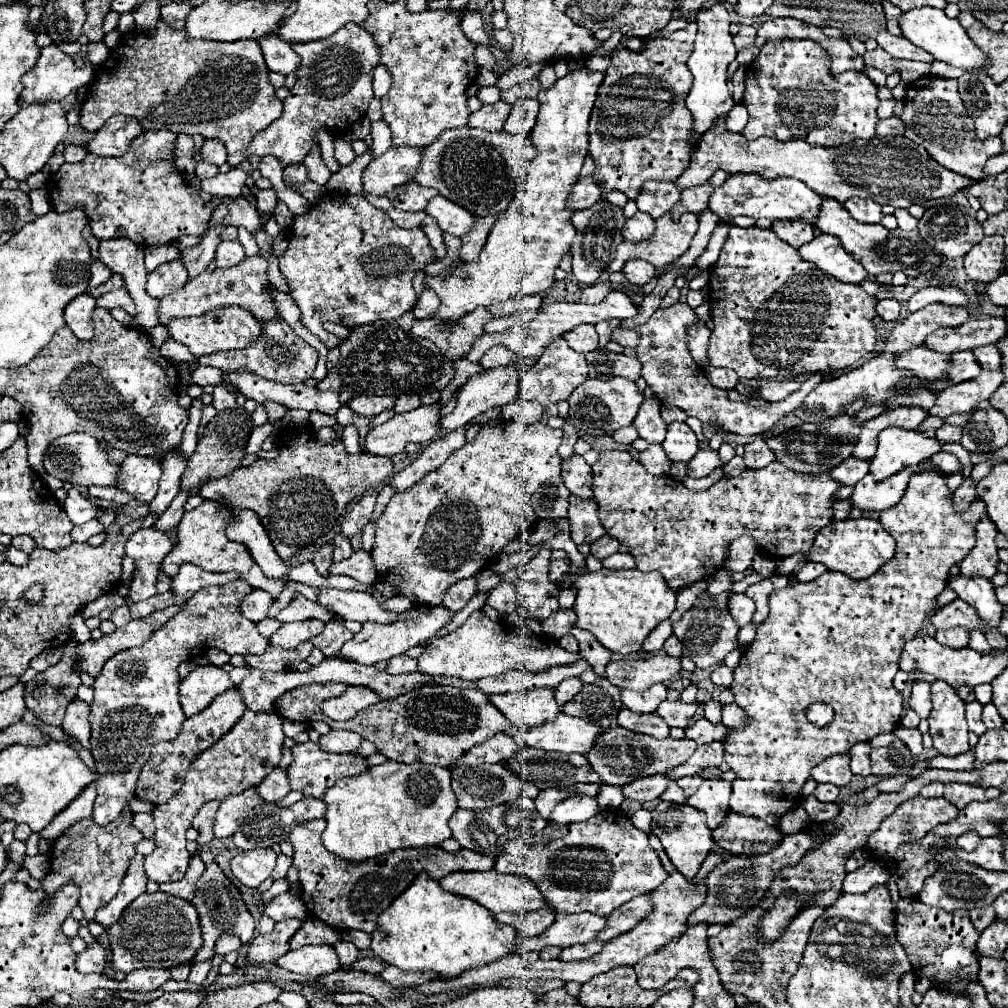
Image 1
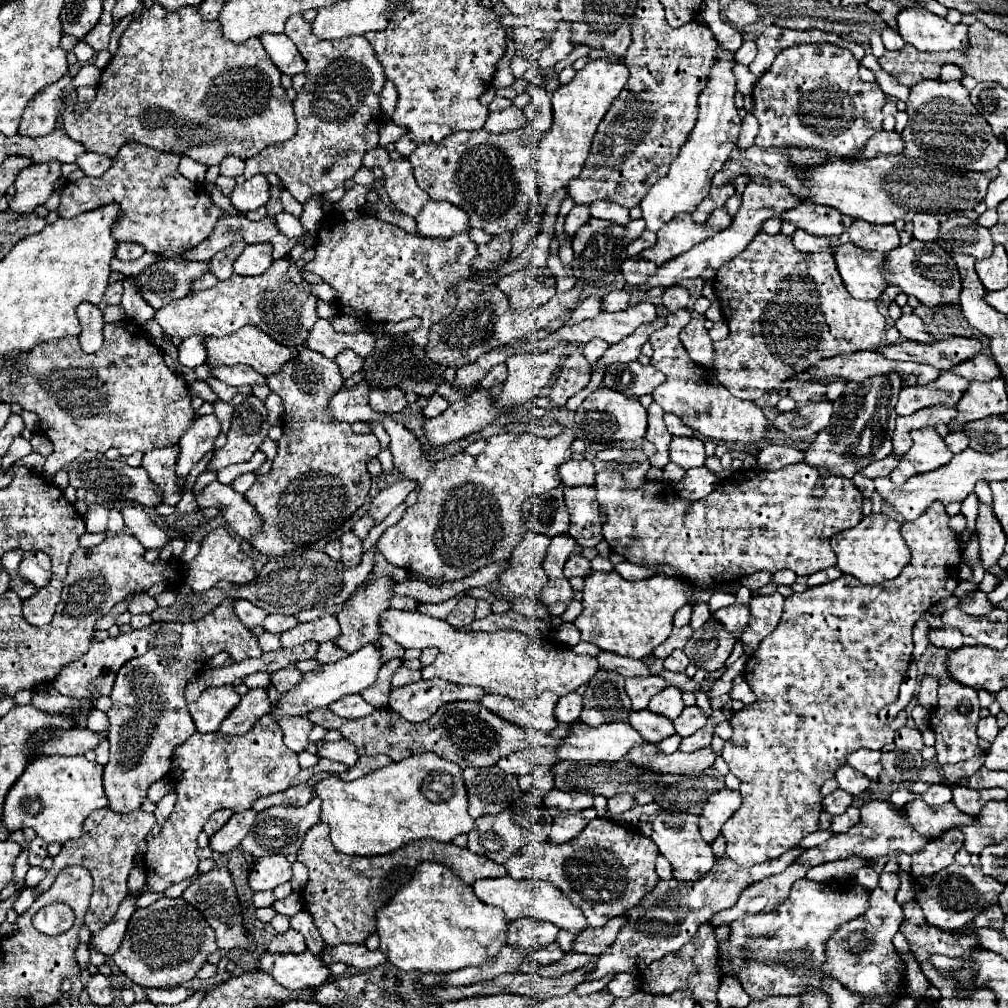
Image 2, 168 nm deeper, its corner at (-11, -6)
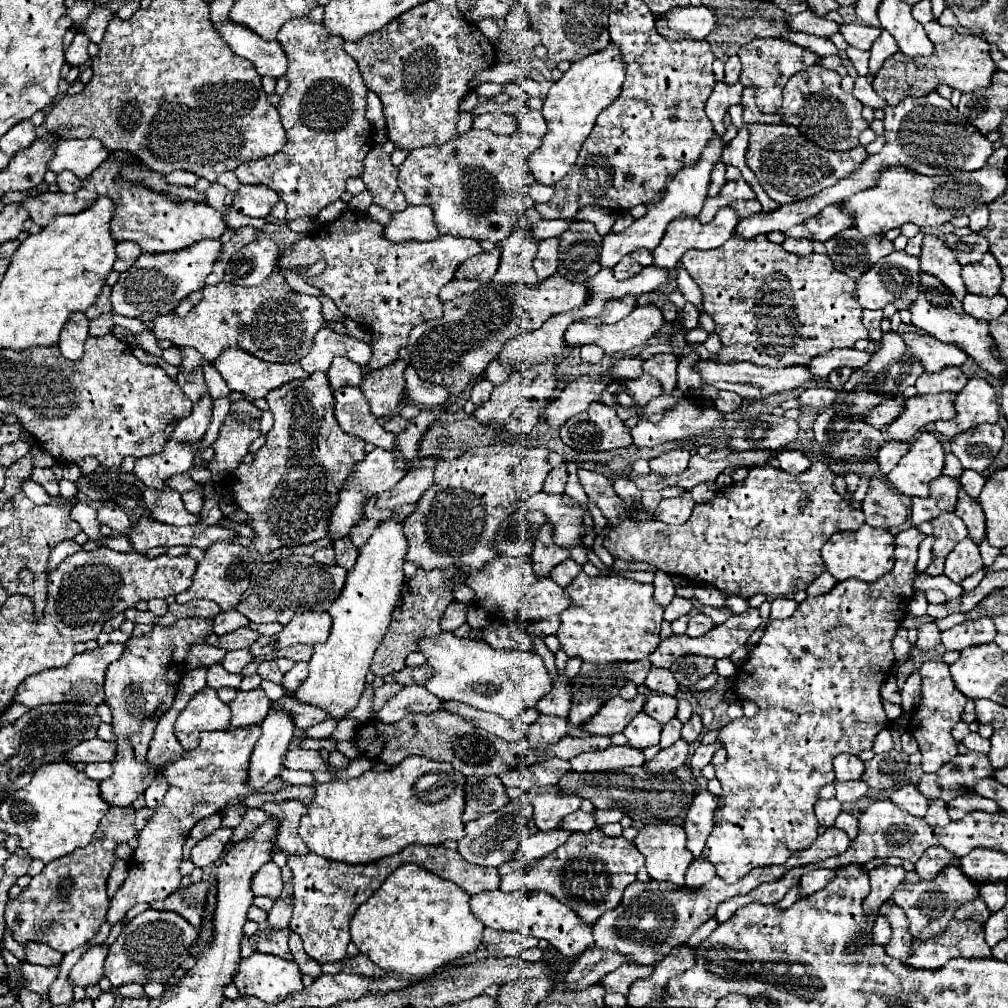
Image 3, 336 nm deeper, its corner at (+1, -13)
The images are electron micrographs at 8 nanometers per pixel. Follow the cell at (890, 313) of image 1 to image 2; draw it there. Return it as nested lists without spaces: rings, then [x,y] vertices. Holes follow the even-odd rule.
[[[909,313],[909,315],[901,315],[897,321],[895,321],[895,327],[899,329],[901,337],[909,339],[909,341],[919,341],[919,343],[931,343],[935,339],[931,339],[927,335],[927,329],[923,325],[923,321],[915,315],[915,313]]]

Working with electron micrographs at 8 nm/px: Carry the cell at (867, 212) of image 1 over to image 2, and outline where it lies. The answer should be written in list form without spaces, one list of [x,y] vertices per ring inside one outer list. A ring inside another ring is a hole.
[[[855,219],[855,223],[839,235],[841,243],[853,243],[863,249],[875,249],[887,253],[889,249],[899,245],[899,235],[893,225],[875,225],[865,223],[863,219]]]

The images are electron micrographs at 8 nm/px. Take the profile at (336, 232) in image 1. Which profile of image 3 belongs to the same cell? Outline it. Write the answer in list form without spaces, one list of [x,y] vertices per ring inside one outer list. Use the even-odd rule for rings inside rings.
[[[345,212],[335,222],[325,224],[319,232],[305,236],[303,240],[295,242],[289,250],[285,250],[285,258],[281,264],[315,264],[317,260],[325,260],[327,266],[319,276],[309,276],[307,282],[323,290],[337,308],[357,324],[367,326],[373,332],[373,360],[369,362],[367,370],[383,368],[397,360],[399,348],[407,346],[407,338],[411,328],[439,318],[443,314],[443,304],[439,302],[439,290],[453,278],[457,266],[471,256],[481,254],[483,248],[473,238],[455,238],[455,236],[437,236],[429,242],[389,242],[383,238],[383,226],[379,222],[371,222],[365,214]]]

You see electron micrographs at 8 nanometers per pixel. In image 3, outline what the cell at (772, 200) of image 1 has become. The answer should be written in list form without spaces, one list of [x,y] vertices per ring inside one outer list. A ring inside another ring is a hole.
[[[827,206],[821,214],[817,214],[817,218],[807,220],[803,226],[815,234],[815,240],[827,242],[829,238],[833,238],[841,230],[851,228],[853,218],[849,218],[849,214],[845,214],[841,210],[841,206]]]

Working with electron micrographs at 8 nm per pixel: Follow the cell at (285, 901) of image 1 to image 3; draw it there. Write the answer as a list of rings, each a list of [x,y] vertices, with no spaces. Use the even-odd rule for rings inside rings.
[[[295,932],[291,934],[291,938],[289,938],[289,948],[291,948],[293,960],[297,962],[301,974],[309,974],[309,976],[313,976],[313,978],[317,978],[317,976],[321,974],[321,966],[319,966],[313,958],[309,958],[309,956],[305,954],[299,934],[295,934]]]

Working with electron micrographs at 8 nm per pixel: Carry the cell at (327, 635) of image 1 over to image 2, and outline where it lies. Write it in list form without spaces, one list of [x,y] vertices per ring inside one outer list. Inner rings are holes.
[[[327,641],[327,643],[321,643],[319,645],[319,651],[317,651],[317,659],[321,663],[333,663],[333,661],[339,661],[347,655],[347,651],[341,651],[341,647],[335,647],[333,641]]]

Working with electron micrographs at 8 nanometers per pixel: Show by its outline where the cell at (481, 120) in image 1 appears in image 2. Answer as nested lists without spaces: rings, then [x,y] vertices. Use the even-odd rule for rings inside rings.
[[[515,105],[501,109],[497,113],[489,113],[487,121],[485,121],[485,131],[489,133],[505,133],[505,131],[515,131],[525,127],[525,117],[523,111],[517,109]]]

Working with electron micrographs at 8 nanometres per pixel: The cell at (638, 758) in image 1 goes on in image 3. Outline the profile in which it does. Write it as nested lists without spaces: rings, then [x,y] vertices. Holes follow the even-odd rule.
[[[717,740],[717,742],[713,742],[713,744],[701,744],[697,750],[695,750],[695,754],[691,756],[691,766],[693,768],[703,768],[703,766],[707,766],[709,762],[711,762],[711,758],[713,758],[713,754],[719,750],[719,748],[723,748],[723,742],[721,740]]]

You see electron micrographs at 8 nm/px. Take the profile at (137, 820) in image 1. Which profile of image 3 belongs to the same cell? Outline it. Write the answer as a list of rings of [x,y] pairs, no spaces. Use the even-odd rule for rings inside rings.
[[[142,808],[136,812],[135,829],[137,834],[142,831],[154,813],[155,811],[149,808]]]

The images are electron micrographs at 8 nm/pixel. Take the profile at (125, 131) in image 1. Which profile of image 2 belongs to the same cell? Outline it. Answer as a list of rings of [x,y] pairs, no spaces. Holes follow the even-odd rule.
[[[85,153],[85,155],[79,155],[77,161],[75,161],[85,175],[89,177],[99,177],[103,171],[107,171],[113,163],[111,157],[107,155],[97,155],[97,153]]]

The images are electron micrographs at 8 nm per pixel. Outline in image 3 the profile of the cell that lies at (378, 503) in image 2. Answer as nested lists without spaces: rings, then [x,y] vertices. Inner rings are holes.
[[[447,450],[447,452],[441,452],[439,456],[425,458],[423,464],[419,468],[409,470],[397,482],[397,486],[393,486],[393,490],[387,490],[381,496],[377,496],[377,506],[379,508],[397,508],[403,504],[415,504],[433,482],[433,470],[435,470],[437,458],[439,460],[453,460],[457,456],[459,456],[459,450]]]

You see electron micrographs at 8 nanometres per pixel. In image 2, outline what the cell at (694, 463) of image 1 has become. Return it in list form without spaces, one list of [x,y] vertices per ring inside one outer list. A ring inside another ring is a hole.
[[[697,467],[685,473],[685,477],[675,485],[675,493],[689,501],[697,501],[715,491],[717,485],[719,477],[713,471],[709,471],[707,467]]]

